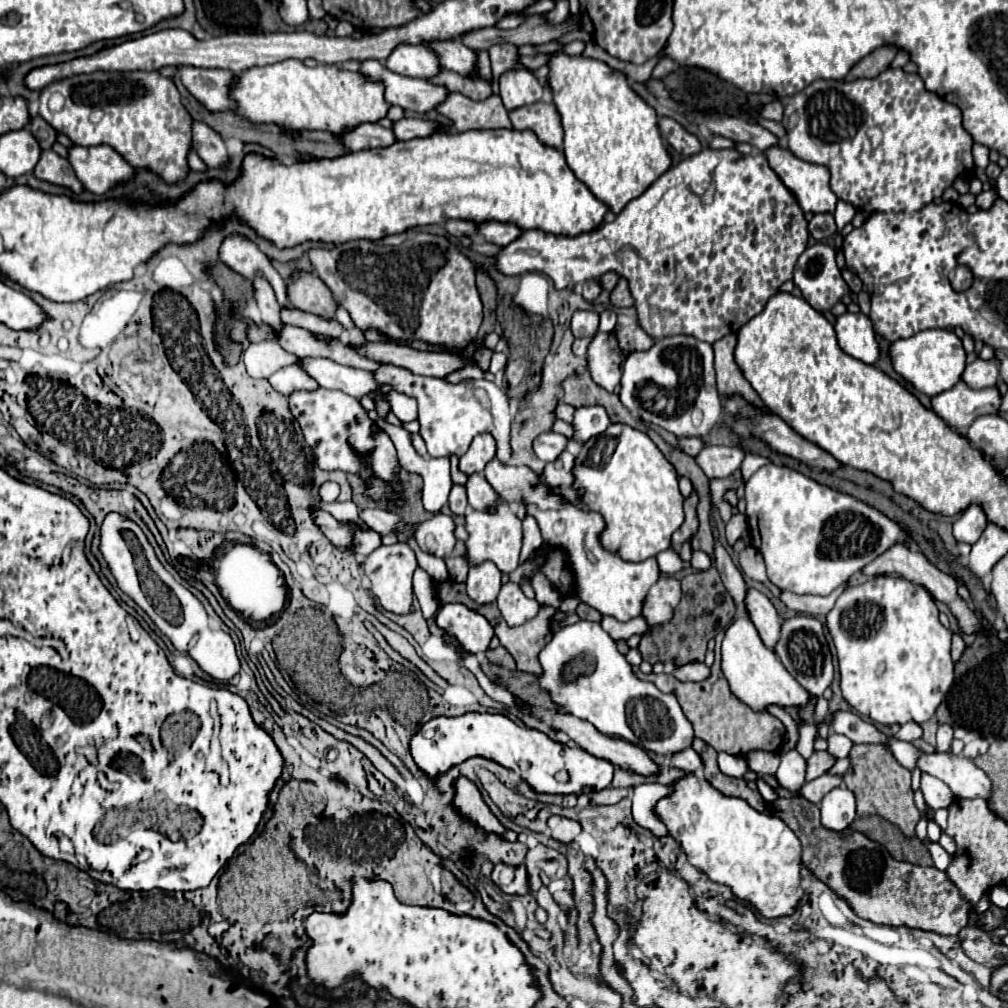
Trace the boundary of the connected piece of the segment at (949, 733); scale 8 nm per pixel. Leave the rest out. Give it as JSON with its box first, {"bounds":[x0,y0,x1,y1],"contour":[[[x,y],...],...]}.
{"bounds":[936,723,953,753],"contour":[[[938,723],[938,733],[936,733],[936,753],[944,753],[948,751],[950,743],[953,740],[953,727],[946,723]]]}

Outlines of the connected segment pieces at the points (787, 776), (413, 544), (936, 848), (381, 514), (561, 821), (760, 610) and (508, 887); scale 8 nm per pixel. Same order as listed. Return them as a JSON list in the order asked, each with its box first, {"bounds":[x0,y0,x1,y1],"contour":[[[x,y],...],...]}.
[{"bounds":[776,751,806,791],"contour":[[[788,751],[782,755],[782,763],[776,771],[778,783],[788,791],[798,791],[804,785],[806,761],[798,751]]]},{"bounds":[407,535,450,581],"contour":[[[413,535],[409,536],[407,544],[415,552],[418,565],[420,565],[420,567],[422,567],[434,581],[444,581],[444,579],[450,577],[444,559],[434,557],[434,555],[430,555],[430,553],[421,551]]]},{"bounds":[928,842,951,871],"contour":[[[930,842],[928,850],[934,862],[934,866],[941,871],[946,871],[951,862],[951,856],[938,842]]]},{"bounds":[360,509,402,535],"contour":[[[364,509],[364,511],[360,511],[360,517],[370,529],[378,531],[380,535],[386,535],[386,533],[398,529],[402,523],[398,515],[394,515],[390,511],[382,511],[382,509]]]},{"bounds":[548,815,582,843],"contour":[[[552,815],[548,819],[548,829],[550,829],[550,835],[560,843],[572,843],[582,831],[578,821],[572,821],[572,819],[566,819],[560,815]]]},{"bounds":[746,587,780,649],"contour":[[[748,587],[746,591],[746,613],[750,621],[754,623],[762,643],[770,649],[774,649],[778,637],[780,637],[780,615],[770,603],[770,599],[756,591],[754,587]]]},{"bounds":[492,865,528,895],"contour":[[[496,865],[492,871],[492,881],[508,895],[524,895],[528,891],[526,885],[526,869],[524,867],[514,867],[512,869],[512,877],[510,879],[502,879],[502,871],[506,869],[506,865]]]}]

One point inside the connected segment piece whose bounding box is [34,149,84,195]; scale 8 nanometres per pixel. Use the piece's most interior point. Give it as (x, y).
(52, 168)

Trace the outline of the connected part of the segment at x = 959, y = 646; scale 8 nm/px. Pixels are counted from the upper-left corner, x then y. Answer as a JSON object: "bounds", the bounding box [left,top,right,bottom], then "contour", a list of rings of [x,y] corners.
{"bounds":[952,633,966,663],"contour":[[[952,633],[952,661],[954,663],[960,661],[960,657],[964,653],[964,647],[966,647],[966,643],[964,643],[962,633]]]}

